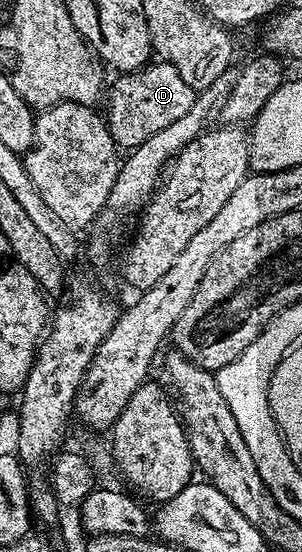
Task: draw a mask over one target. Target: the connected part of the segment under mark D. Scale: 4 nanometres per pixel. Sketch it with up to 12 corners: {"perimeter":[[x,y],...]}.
{"perimeter":[[166,62],[114,78],[105,119],[135,149],[194,105],[196,89]]}

